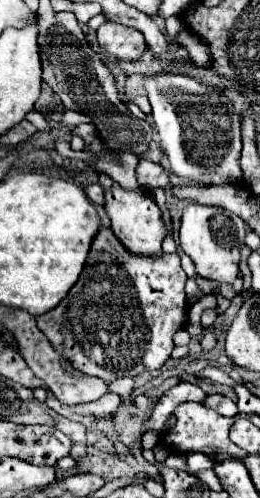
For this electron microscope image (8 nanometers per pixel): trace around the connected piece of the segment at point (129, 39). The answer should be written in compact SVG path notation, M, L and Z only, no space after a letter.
M103 23L97 29L99 47L119 61L137 61L145 51L143 35L121 23Z

